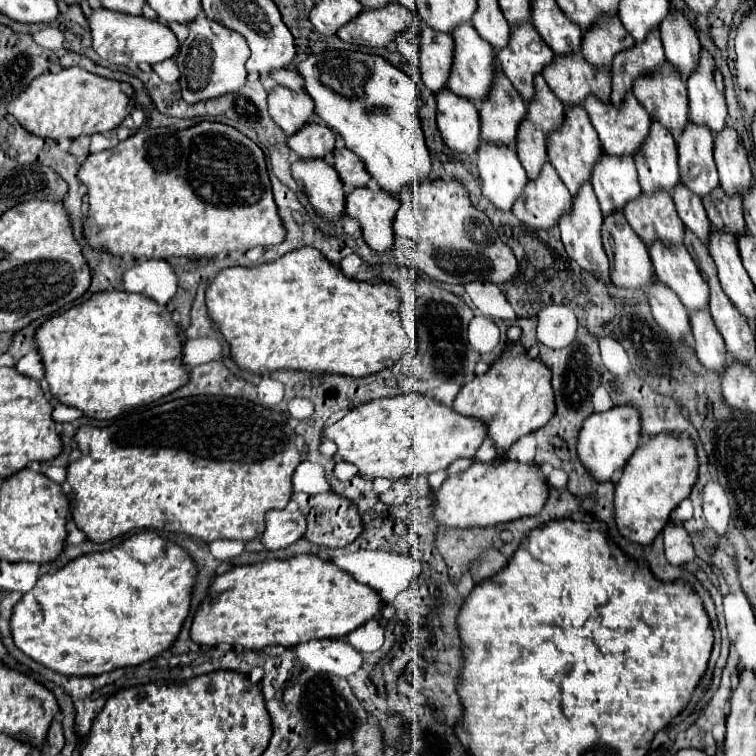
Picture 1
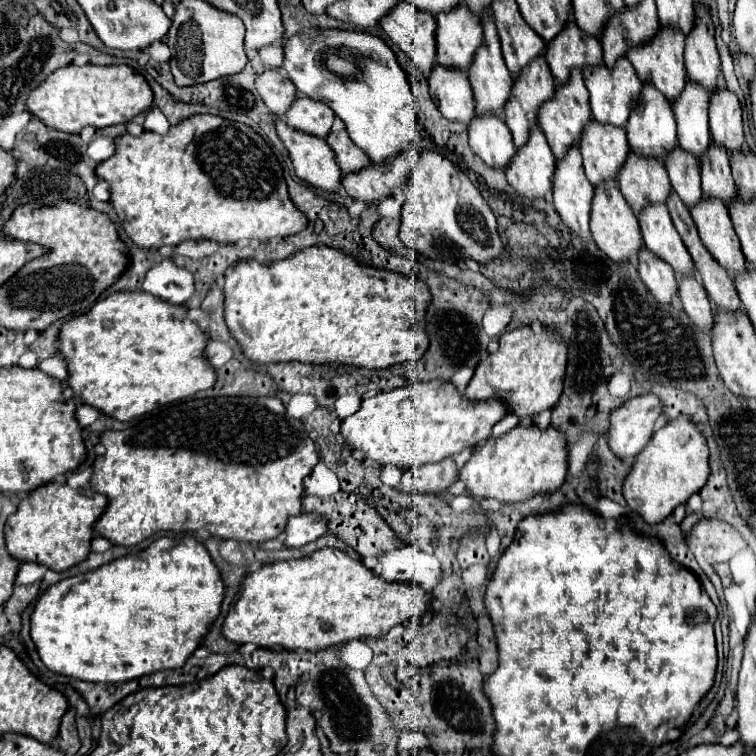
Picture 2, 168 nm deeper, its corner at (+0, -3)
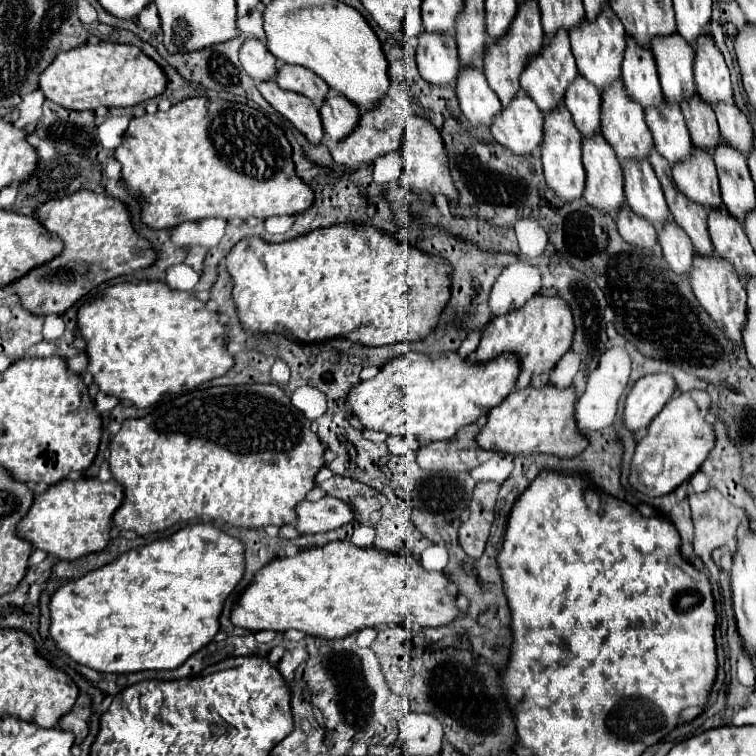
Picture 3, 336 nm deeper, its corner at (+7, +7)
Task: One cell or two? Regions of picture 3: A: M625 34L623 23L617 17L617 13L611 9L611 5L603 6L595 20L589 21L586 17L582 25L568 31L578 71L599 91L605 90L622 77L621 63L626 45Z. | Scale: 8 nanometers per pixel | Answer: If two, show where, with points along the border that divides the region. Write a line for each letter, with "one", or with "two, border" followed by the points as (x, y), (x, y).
A: one

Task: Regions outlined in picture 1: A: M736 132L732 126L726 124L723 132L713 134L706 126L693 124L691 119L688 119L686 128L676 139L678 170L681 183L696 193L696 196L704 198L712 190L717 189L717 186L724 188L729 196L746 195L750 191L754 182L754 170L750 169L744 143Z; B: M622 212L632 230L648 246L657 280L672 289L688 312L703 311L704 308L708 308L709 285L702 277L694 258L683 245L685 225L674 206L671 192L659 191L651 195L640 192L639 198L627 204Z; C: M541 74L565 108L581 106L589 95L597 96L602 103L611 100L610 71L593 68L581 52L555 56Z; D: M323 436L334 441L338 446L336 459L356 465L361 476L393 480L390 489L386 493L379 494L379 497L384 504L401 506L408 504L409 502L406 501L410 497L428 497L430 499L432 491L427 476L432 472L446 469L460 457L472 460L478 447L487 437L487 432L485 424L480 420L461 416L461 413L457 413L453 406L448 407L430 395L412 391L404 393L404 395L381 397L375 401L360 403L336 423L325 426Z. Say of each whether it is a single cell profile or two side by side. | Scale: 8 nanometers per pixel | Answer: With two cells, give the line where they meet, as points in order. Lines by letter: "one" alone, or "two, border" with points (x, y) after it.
A: two, border (714, 134), (712, 155), (720, 185)
B: two, border (682, 244), (675, 243), (670, 245), (656, 241), (648, 246)
C: one
D: two, border (426, 476), (424, 474), (405, 475), (393, 480)

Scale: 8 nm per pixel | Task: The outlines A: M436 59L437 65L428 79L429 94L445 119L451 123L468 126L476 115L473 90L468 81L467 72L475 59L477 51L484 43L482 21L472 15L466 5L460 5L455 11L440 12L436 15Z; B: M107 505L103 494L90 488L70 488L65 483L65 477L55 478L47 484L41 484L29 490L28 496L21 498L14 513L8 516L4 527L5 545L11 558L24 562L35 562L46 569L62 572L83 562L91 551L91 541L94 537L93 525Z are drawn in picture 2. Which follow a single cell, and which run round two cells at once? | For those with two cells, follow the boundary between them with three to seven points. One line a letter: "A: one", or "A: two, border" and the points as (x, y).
A: two, border (437, 65), (443, 66), (446, 69), (460, 70), (466, 74)
B: one

